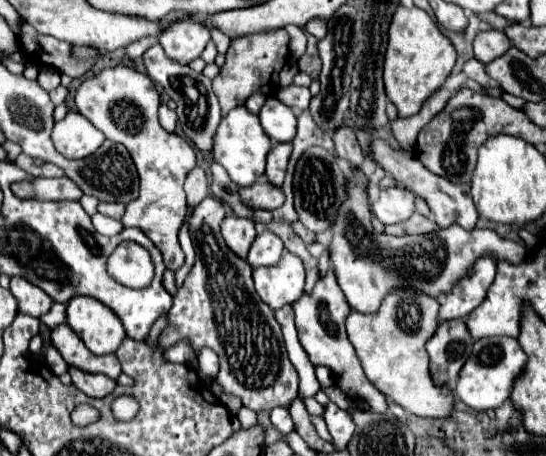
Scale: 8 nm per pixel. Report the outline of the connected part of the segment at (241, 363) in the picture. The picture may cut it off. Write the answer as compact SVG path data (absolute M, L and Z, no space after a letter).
M206 197L192 213L188 221L188 233L192 239L192 245L196 249L196 263L192 271L188 273L182 289L174 295L174 305L170 309L168 327L160 335L162 347L172 347L180 339L190 339L192 347L198 351L200 347L210 347L220 357L220 371L216 381L222 385L224 393L238 395L244 403L244 407L254 409L256 413L266 409L272 411L278 405L290 407L290 403L298 395L298 373L294 365L288 359L284 337L280 331L278 321L274 319L274 311L258 297L254 283L252 283L252 267L248 261L238 257L228 249L224 239L220 237L220 223L224 219L224 205L214 199Z

